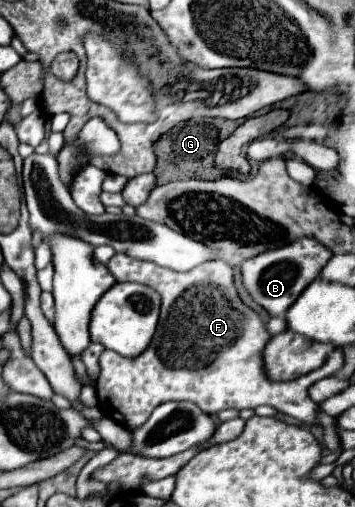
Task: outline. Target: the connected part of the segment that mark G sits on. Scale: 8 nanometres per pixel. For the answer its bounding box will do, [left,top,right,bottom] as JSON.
[154,118,242,184]

